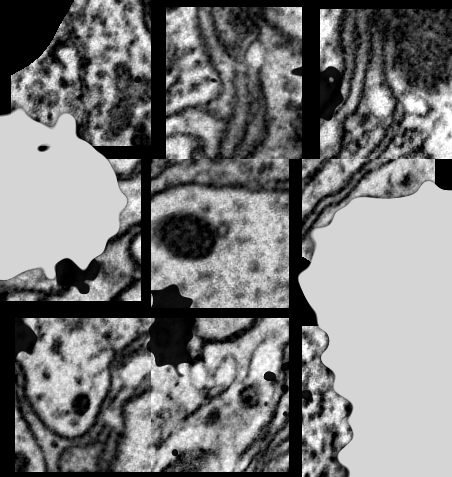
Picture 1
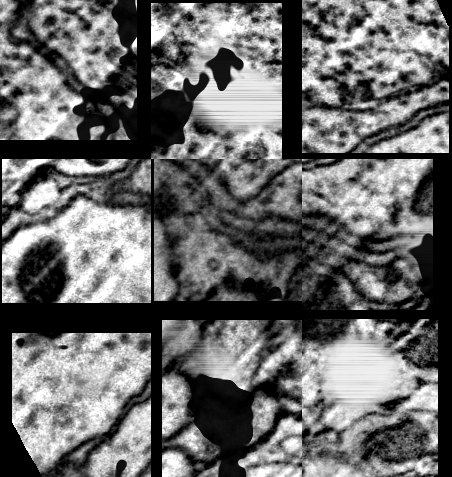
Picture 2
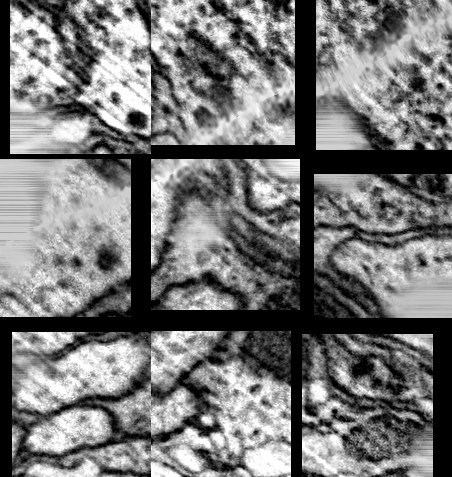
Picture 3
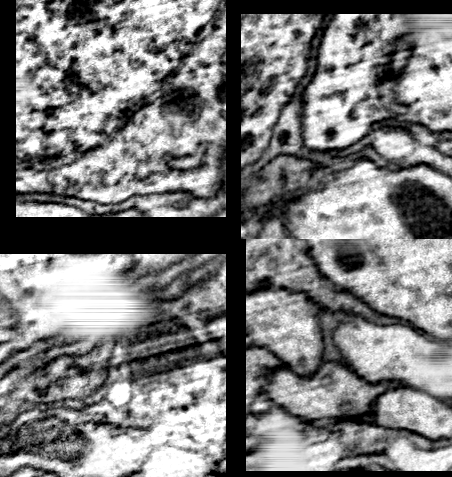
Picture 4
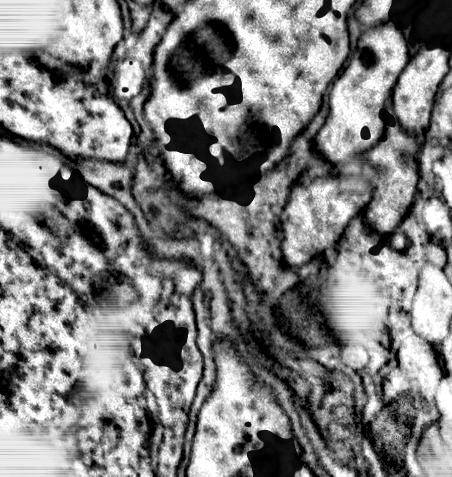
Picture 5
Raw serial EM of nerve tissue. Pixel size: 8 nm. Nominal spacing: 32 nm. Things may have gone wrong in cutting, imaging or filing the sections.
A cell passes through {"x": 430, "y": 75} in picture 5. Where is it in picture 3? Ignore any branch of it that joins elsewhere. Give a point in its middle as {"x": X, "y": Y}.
{"x": 74, "y": 427}

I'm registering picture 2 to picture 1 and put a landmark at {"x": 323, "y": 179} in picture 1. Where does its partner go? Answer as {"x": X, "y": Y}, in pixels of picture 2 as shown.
{"x": 398, "y": 105}

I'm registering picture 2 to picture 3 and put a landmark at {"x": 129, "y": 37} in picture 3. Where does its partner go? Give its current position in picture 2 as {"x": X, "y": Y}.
{"x": 38, "y": 81}

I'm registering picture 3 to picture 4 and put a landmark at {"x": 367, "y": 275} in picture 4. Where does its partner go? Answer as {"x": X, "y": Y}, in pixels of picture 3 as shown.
{"x": 92, "y": 276}

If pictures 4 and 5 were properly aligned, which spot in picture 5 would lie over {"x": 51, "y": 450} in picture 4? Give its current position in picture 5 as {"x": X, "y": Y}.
{"x": 406, "y": 428}

